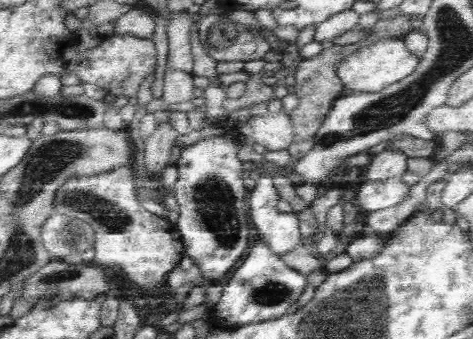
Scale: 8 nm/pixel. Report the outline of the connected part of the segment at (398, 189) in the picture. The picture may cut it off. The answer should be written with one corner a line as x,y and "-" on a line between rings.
401,179
363,184
352,202
360,212
369,214
406,200
408,189

